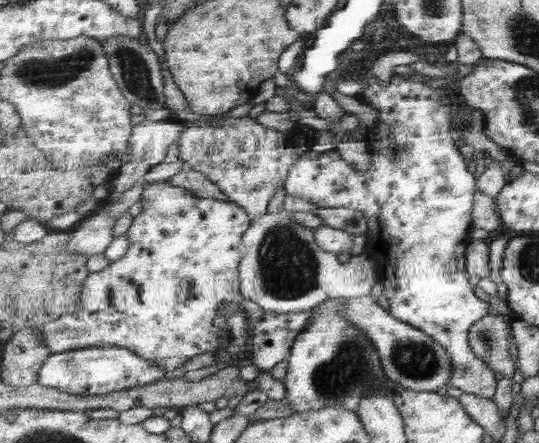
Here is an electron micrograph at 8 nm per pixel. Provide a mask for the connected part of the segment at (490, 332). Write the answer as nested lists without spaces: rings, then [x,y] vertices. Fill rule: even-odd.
[[[489,313],[484,319],[473,325],[470,334],[470,345],[473,352],[485,360],[485,364],[489,365],[493,372],[500,372],[503,377],[513,378],[517,368],[515,368],[513,356],[509,354],[511,352],[511,338],[514,338],[512,323],[507,322],[503,315],[496,316]]]

